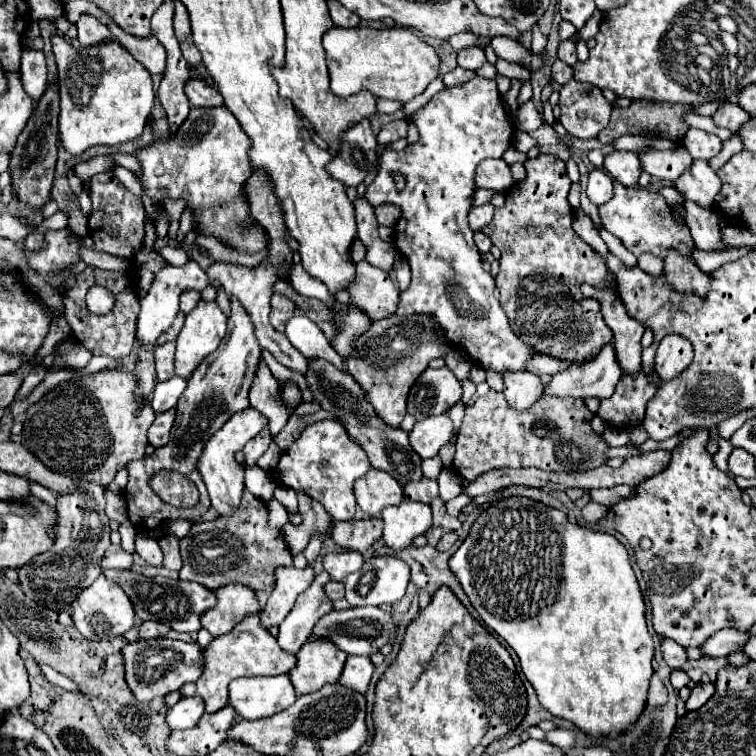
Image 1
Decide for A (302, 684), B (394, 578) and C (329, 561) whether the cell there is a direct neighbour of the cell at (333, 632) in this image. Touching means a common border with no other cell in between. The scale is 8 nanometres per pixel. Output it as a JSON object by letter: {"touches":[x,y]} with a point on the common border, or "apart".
{"A":{"touches":[331,643]},"B":{"touches":[365,605]},"C":"apart"}

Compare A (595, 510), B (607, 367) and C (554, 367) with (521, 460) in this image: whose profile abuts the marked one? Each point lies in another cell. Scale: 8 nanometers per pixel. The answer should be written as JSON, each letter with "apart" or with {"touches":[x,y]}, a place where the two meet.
{"A":"apart","B":{"touches":[563,396]},"C":"apart"}

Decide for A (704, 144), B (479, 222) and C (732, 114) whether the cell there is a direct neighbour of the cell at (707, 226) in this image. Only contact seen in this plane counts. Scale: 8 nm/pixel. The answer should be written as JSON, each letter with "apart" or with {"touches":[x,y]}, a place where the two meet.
{"A":"apart","B":"apart","C":"apart"}

